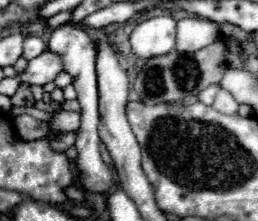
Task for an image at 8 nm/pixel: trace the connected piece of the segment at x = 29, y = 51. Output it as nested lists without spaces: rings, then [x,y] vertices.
[[[28,36],[28,38],[24,40],[24,54],[22,54],[22,56],[24,56],[26,60],[32,60],[32,58],[40,56],[44,50],[46,50],[46,44],[44,44],[42,38],[38,38],[38,36]]]

